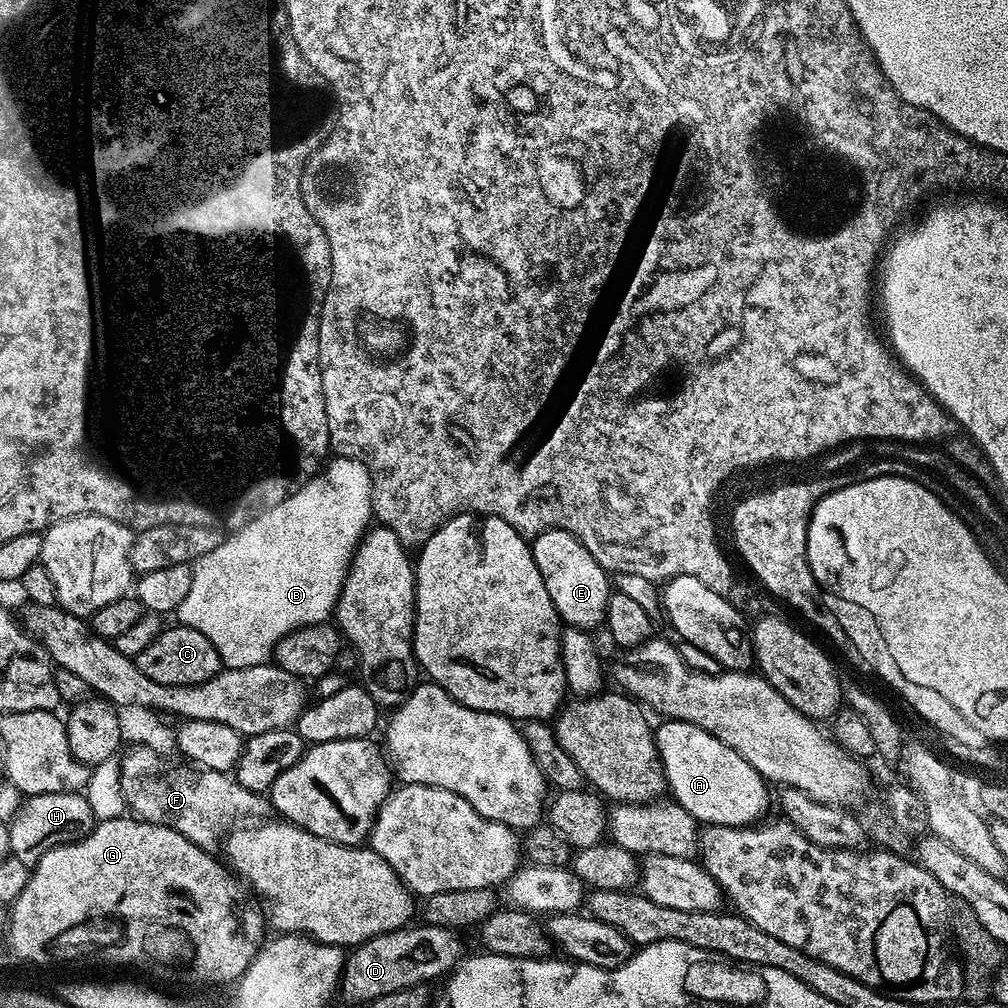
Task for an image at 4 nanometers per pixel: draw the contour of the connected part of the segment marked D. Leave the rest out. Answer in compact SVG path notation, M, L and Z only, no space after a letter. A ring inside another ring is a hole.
M419 923L418 928L405 926L393 932L383 932L365 944L355 945L347 953L344 975L338 985L339 995L348 1000L367 1002L394 994L403 988L427 985L427 980L447 977L465 959L464 944L451 928Z

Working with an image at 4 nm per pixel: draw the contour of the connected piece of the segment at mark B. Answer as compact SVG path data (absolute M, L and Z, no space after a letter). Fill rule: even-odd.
M365 464L342 466L342 470L338 468L338 482L330 482L330 488L332 488L330 490L332 496L328 496L328 500L324 500L324 506L320 506L320 508L294 508L294 510L292 508L276 508L276 512L268 512L268 516L264 516L264 520L256 520L256 524L252 524L252 528L248 528L248 532L240 532L240 536L236 536L236 540L232 540L232 544L224 544L224 548L220 548L220 552L210 550L210 554L198 558L192 564L190 591L186 593L186 598L182 601L178 620L181 625L198 630L214 644L214 649L220 655L224 668L245 668L246 666L267 664L273 659L282 638L286 638L299 628L305 628L311 624L323 624L335 613L344 579L348 576L348 567L352 565L352 558L356 554L356 549L359 548L360 541L364 539L373 523L371 520L374 520L372 476Z

